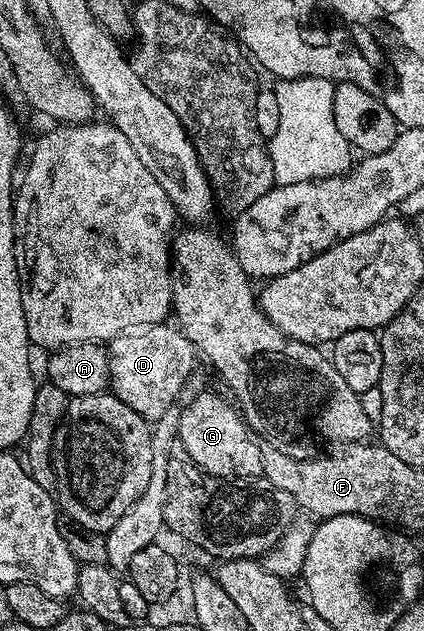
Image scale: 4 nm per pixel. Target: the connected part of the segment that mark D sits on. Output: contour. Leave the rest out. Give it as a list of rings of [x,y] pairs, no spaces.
[[[154,325],[136,333],[122,333],[108,340],[107,350],[112,394],[146,421],[162,419],[169,412],[193,371],[194,345],[173,325]]]

